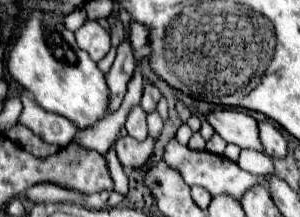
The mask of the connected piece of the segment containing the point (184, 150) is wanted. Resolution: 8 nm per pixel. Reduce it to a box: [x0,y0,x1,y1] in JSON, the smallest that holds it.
[164,140,268,200]

